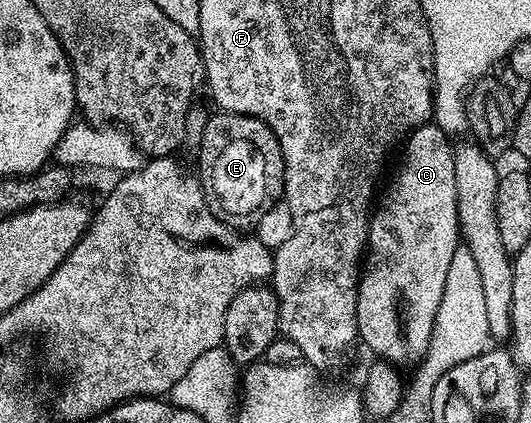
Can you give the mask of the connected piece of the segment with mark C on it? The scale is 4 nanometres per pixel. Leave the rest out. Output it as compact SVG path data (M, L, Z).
M434 123L420 125L412 130L406 138L403 146L404 158L400 161L400 170L392 177L392 182L388 185L388 190L384 193L384 198L379 198L374 212L368 222L368 243L366 246L366 268L360 274L360 283L356 287L356 332L361 342L365 341L374 352L377 358L391 363L397 367L404 365L419 366L428 354L428 340L432 338L434 323L438 315L438 307L442 303L442 295L446 291L446 271L450 271L450 259L454 259L454 251L461 244L460 220L458 219L458 203L456 202L456 184L454 183L454 145L449 134L444 133Z

